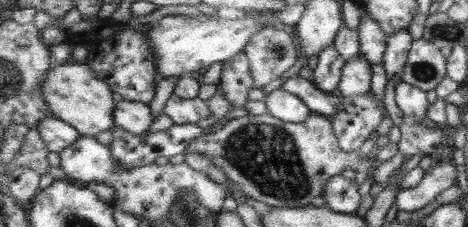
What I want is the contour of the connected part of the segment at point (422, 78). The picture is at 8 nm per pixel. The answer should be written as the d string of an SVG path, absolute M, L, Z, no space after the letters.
M423 38L414 40L402 72L402 80L425 91L434 90L442 78L447 76L446 60L440 47Z

